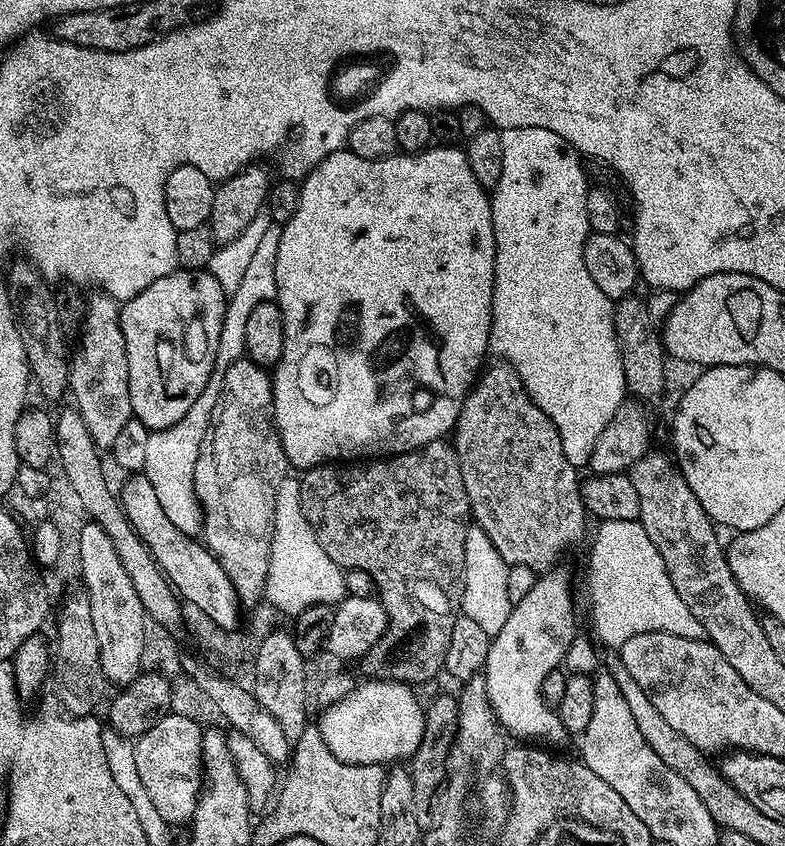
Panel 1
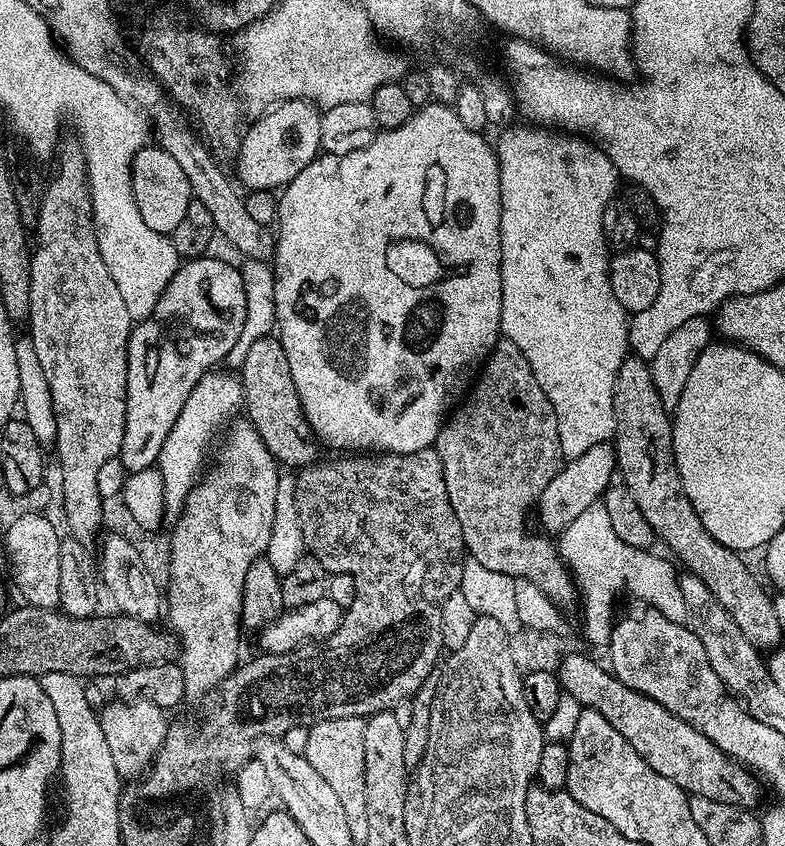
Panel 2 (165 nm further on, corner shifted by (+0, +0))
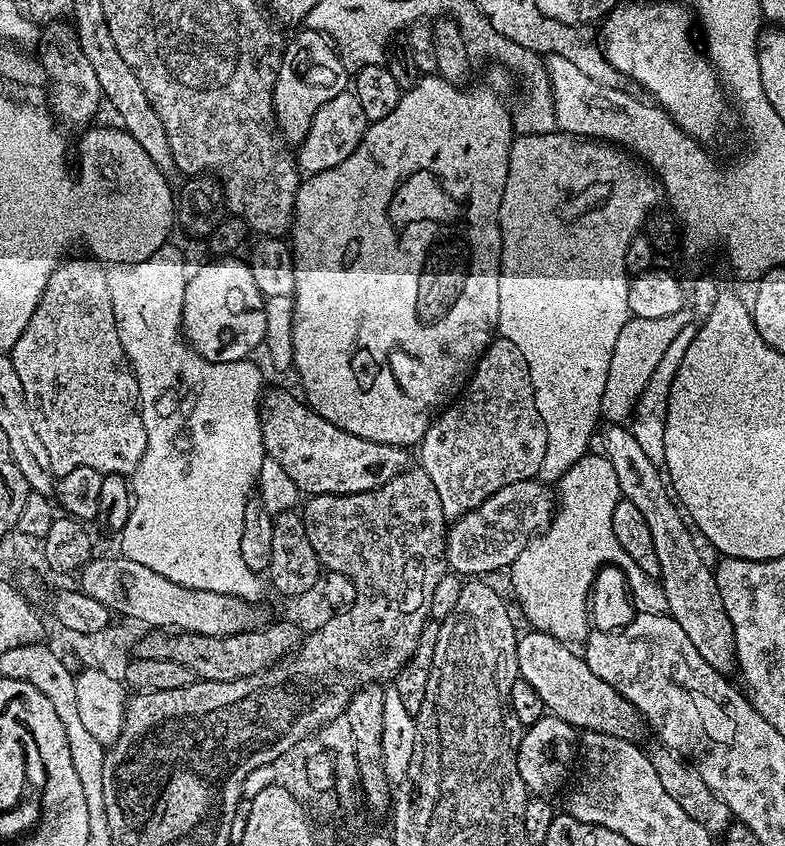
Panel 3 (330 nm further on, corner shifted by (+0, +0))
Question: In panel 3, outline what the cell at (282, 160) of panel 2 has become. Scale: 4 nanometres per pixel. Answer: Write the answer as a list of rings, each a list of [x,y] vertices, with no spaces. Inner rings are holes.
[[[301,30],[293,40],[291,37],[284,46],[278,82],[274,82],[274,118],[281,137],[289,145],[300,145],[310,130],[310,122],[314,122],[314,114],[330,98],[338,98],[349,84],[349,65],[326,34]]]

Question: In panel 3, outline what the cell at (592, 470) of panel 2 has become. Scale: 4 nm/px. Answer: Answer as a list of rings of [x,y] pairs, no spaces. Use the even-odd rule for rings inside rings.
[[[539,479],[502,486],[502,490],[490,494],[482,506],[451,521],[444,551],[447,567],[461,578],[484,578],[489,575],[487,572],[511,569],[514,558],[552,523],[556,508],[553,489]]]

